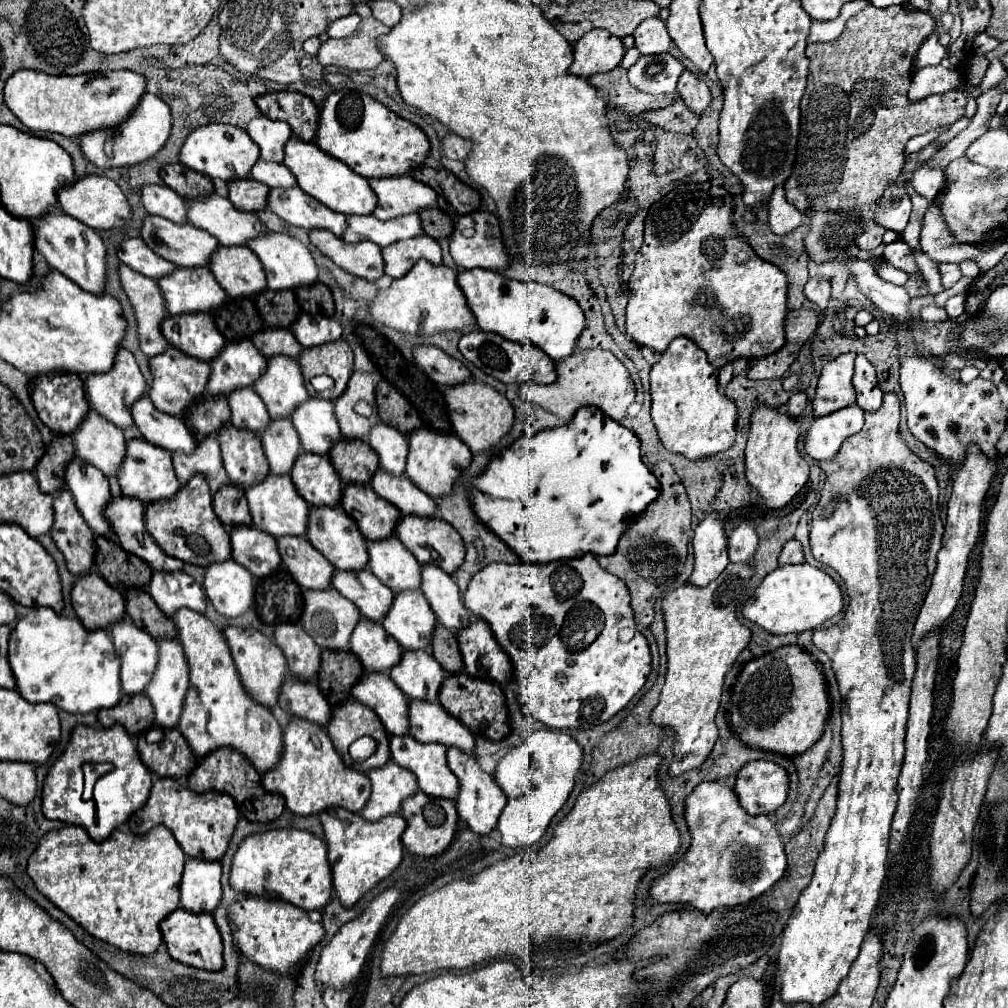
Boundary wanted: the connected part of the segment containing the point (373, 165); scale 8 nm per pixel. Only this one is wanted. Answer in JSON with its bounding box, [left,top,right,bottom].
[315,90,431,180]

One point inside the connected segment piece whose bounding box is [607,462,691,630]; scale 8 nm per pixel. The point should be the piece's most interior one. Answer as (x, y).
(651, 554)

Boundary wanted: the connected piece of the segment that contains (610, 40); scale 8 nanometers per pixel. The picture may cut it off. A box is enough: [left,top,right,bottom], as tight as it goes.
[569,28,623,78]

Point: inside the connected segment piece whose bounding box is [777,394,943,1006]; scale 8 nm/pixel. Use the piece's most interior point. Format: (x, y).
(877, 524)

